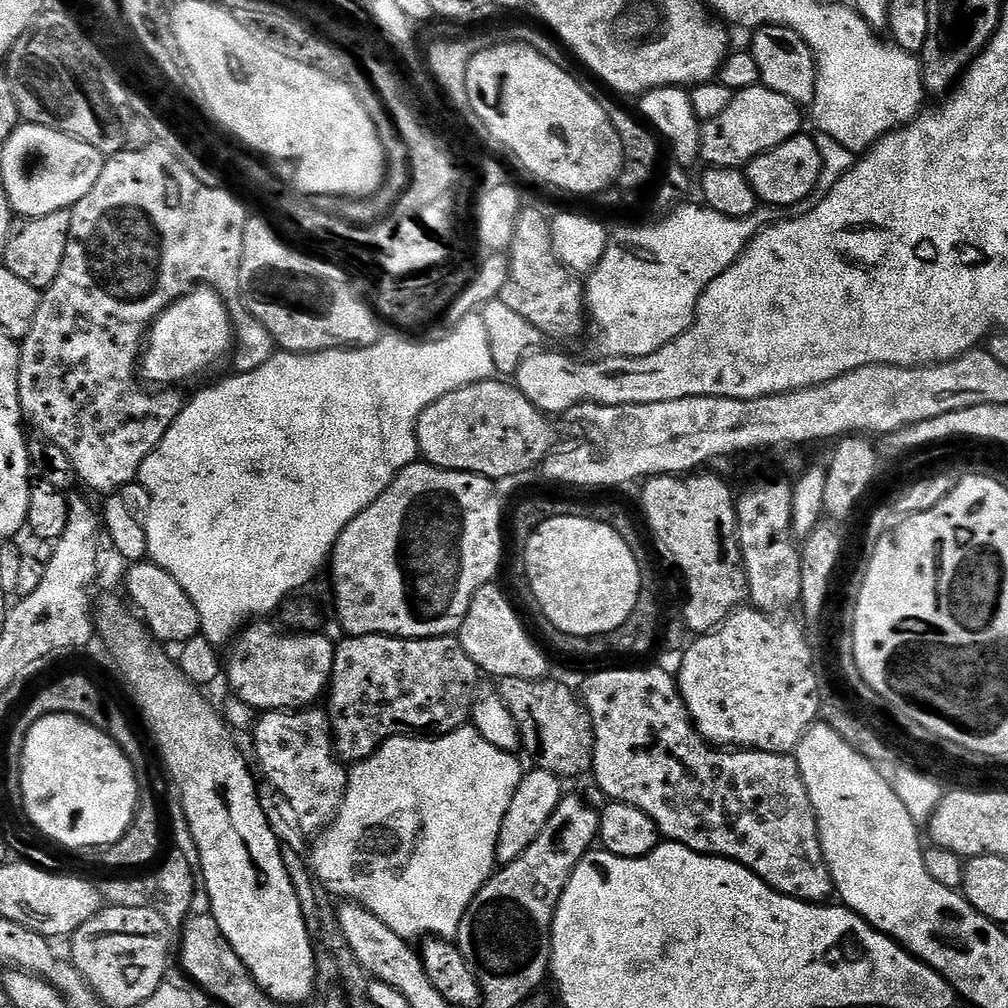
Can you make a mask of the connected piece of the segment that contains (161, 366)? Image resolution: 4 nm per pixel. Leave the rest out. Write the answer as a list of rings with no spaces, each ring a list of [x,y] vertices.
[[[197,286],[152,323],[140,353],[138,372],[152,386],[184,386],[180,384],[206,375],[233,347],[232,319],[226,301],[212,288]]]

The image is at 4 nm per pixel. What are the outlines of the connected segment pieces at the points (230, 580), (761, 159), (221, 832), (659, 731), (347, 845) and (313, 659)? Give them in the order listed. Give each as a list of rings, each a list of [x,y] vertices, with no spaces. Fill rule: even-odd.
[[[498,298],[491,300],[487,306],[480,312],[472,312],[466,318],[462,318],[462,322],[458,322],[456,327],[443,333],[444,340],[428,340],[425,344],[419,344],[416,340],[407,340],[404,336],[388,336],[381,335],[380,341],[376,344],[371,344],[369,348],[331,348],[328,352],[286,352],[283,350],[277,351],[276,355],[270,358],[270,362],[265,362],[263,366],[258,366],[258,370],[250,370],[249,372],[236,372],[228,376],[225,380],[220,380],[217,384],[212,384],[209,388],[204,388],[196,397],[189,399],[185,403],[184,408],[178,414],[178,418],[170,426],[170,430],[166,430],[166,434],[162,438],[162,442],[155,448],[154,451],[146,458],[146,462],[142,462],[140,474],[138,477],[139,483],[144,483],[144,488],[148,491],[148,520],[144,524],[146,538],[148,539],[148,556],[151,563],[162,566],[162,570],[166,570],[166,574],[170,574],[174,578],[174,582],[178,582],[178,586],[182,586],[182,590],[186,590],[186,594],[190,594],[190,602],[194,602],[194,606],[198,606],[198,614],[200,615],[200,631],[206,639],[217,646],[231,645],[237,639],[238,633],[245,626],[251,625],[253,622],[259,621],[261,618],[268,618],[272,611],[287,598],[291,592],[296,592],[299,588],[304,588],[316,575],[320,572],[320,567],[329,563],[332,555],[332,548],[336,545],[336,540],[342,534],[342,530],[346,530],[346,526],[350,526],[350,522],[354,522],[354,518],[358,518],[358,514],[362,514],[362,510],[366,510],[366,506],[374,503],[379,496],[390,486],[390,482],[394,482],[394,478],[403,468],[417,463],[418,449],[416,447],[416,423],[418,418],[426,410],[426,406],[430,406],[434,402],[438,402],[438,398],[442,398],[446,394],[450,394],[454,390],[458,390],[462,386],[470,386],[477,384],[483,380],[491,380],[499,373],[501,377],[515,377],[516,371],[520,369],[520,364],[527,356],[537,351],[541,347],[542,337],[540,331],[533,324],[528,324],[526,318],[522,318],[519,314],[514,314],[514,310],[510,310],[510,306],[506,306]]]
[[[801,134],[782,142],[774,150],[754,158],[746,166],[746,175],[761,205],[781,210],[800,204],[820,186],[822,158],[818,155],[818,146],[811,135]]]
[[[116,596],[99,597],[98,603],[94,608],[94,628],[98,636],[105,640],[106,646],[109,647],[110,654],[114,661],[115,667],[120,667],[120,672],[124,675],[126,683],[132,687],[132,692],[136,695],[136,700],[140,703],[140,708],[144,711],[144,720],[148,723],[148,728],[152,731],[152,736],[156,739],[156,744],[160,747],[160,756],[164,759],[164,764],[168,767],[168,772],[172,775],[172,780],[176,783],[176,788],[180,791],[178,804],[185,808],[186,821],[189,823],[190,834],[194,836],[194,842],[201,856],[201,870],[205,878],[205,890],[209,894],[209,906],[211,915],[218,922],[218,930],[222,930],[222,934],[226,938],[226,942],[230,942],[230,946],[234,950],[234,954],[238,954],[238,958],[242,958],[244,965],[250,970],[250,974],[258,982],[258,986],[262,986],[264,992],[268,992],[272,997],[280,1001],[281,1005],[288,1004],[304,1004],[311,998],[315,992],[318,992],[318,973],[316,970],[316,944],[311,934],[308,932],[308,923],[302,914],[302,906],[298,902],[298,894],[295,890],[295,882],[293,875],[288,872],[286,863],[283,862],[280,847],[282,843],[274,834],[270,822],[264,813],[265,805],[260,802],[260,792],[256,789],[256,780],[252,777],[252,772],[248,769],[248,764],[244,761],[244,756],[240,753],[240,748],[236,745],[233,729],[226,723],[223,715],[203,696],[201,689],[190,678],[186,678],[186,674],[180,668],[179,663],[175,659],[168,657],[169,649],[161,644],[151,632],[148,631],[147,624],[143,619],[123,599],[119,600]]]
[[[608,668],[605,672],[596,672],[584,680],[582,703],[588,710],[588,717],[592,719],[592,767],[591,775],[596,775],[595,787],[605,793],[609,801],[618,804],[638,806],[658,826],[661,837],[665,841],[681,844],[690,850],[700,852],[703,856],[722,856],[726,860],[733,860],[749,868],[758,878],[765,880],[770,887],[786,894],[795,900],[804,900],[807,904],[823,904],[833,895],[832,875],[826,866],[826,858],[822,854],[820,835],[816,825],[814,806],[810,802],[810,794],[806,794],[806,782],[802,782],[800,767],[795,755],[778,752],[758,752],[755,750],[725,750],[720,746],[713,746],[703,740],[696,731],[696,725],[688,717],[688,707],[680,696],[678,680],[675,675],[663,672],[660,668]]]
[[[474,726],[459,728],[445,736],[395,736],[384,741],[370,758],[351,765],[348,792],[344,796],[336,821],[315,837],[316,845],[312,848],[312,856],[310,852],[310,867],[315,879],[333,897],[341,896],[341,901],[361,904],[366,910],[370,910],[370,914],[378,914],[378,918],[382,918],[382,922],[386,922],[386,926],[390,926],[390,930],[394,930],[394,934],[398,934],[403,940],[416,942],[426,936],[440,936],[443,940],[459,937],[462,918],[470,902],[474,902],[478,890],[486,886],[486,882],[498,867],[498,830],[502,830],[502,818],[506,818],[506,809],[514,799],[514,790],[518,790],[518,782],[526,771],[525,765],[520,765],[518,757],[519,755],[498,750],[498,746],[486,742],[486,738],[482,738],[482,734]]]
[[[272,622],[253,623],[231,645],[230,651],[232,653],[226,656],[226,680],[228,676],[228,684],[232,687],[231,695],[261,713],[299,710],[315,705],[319,701],[316,699],[320,695],[321,699],[329,691],[332,683],[332,671],[336,661],[334,640],[328,636],[319,636],[320,632],[316,630],[292,630],[288,632],[290,634],[287,636],[278,625],[268,623]]]

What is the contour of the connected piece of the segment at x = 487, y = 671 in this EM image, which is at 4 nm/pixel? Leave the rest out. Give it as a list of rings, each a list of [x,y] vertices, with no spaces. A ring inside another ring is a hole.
[[[495,583],[487,584],[482,586],[482,590],[478,590],[478,594],[474,594],[474,602],[470,602],[470,610],[458,633],[462,650],[470,654],[470,658],[485,677],[545,679],[549,672],[548,660],[544,657],[543,650],[528,637],[519,614],[512,609],[503,590],[496,587]]]

